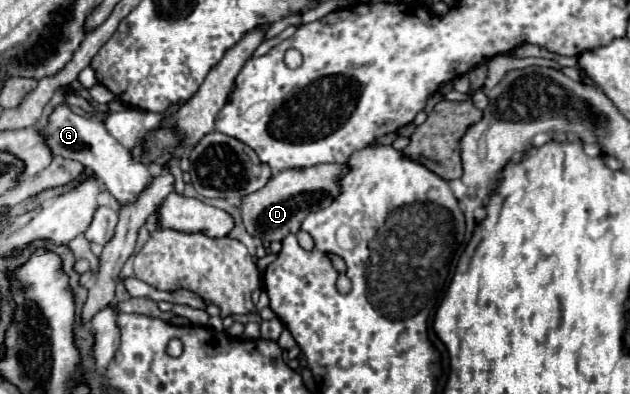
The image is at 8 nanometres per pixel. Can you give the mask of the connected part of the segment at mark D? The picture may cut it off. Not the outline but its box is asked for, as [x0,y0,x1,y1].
[239,163,345,243]

